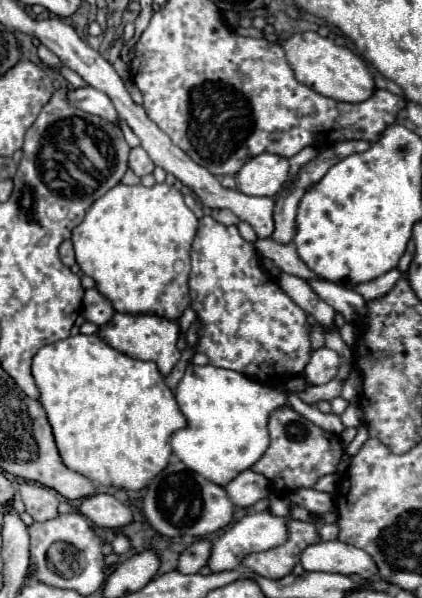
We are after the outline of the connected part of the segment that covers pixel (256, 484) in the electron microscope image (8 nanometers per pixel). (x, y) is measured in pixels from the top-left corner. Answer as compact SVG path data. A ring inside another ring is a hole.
M248 469L248 471L242 471L234 481L226 485L226 493L234 505L252 507L270 495L268 485L270 481L264 475Z

